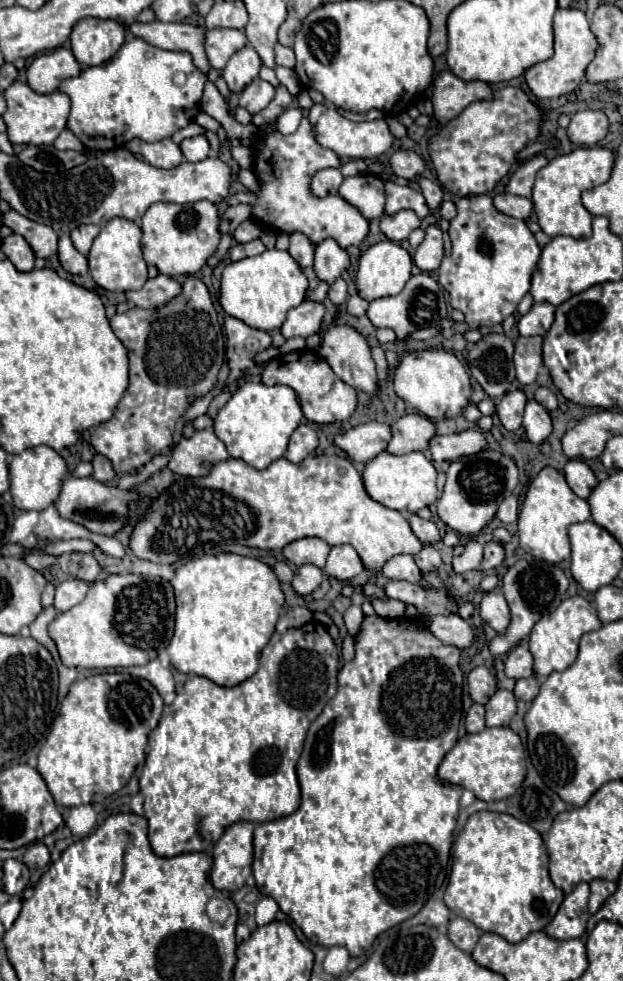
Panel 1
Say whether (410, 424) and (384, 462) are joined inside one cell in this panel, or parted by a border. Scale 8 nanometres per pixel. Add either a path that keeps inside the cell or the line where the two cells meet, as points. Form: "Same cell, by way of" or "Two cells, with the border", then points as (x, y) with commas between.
Two cells, with the border (387, 450), (389, 450), (389, 453), (394, 453), (395, 455), (404, 455), (415, 451), (428, 453)

